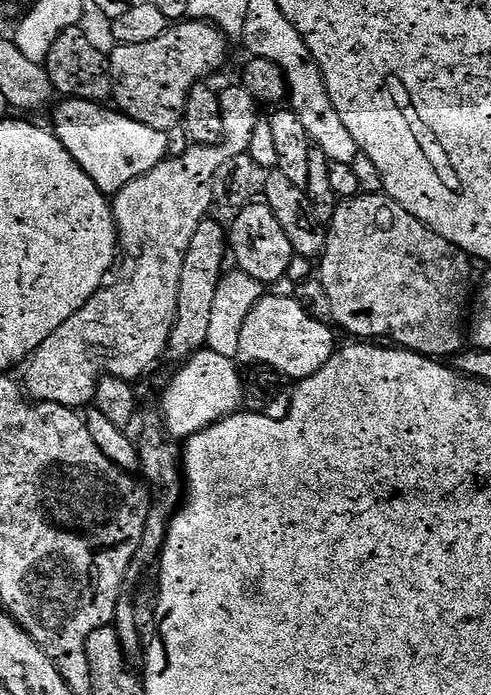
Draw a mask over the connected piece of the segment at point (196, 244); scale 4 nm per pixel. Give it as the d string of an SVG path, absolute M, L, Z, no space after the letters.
M206 218L194 230L194 238L190 238L190 246L186 246L186 258L182 261L182 282L178 282L178 306L176 307L176 317L170 330L168 339L167 359L183 362L195 352L201 351L207 345L208 335L210 334L210 310L214 310L214 294L218 294L218 286L223 278L227 261L230 256L230 240L226 235L226 228L213 218Z

